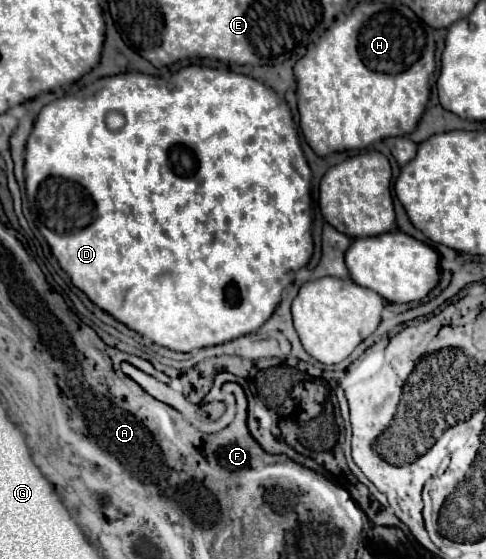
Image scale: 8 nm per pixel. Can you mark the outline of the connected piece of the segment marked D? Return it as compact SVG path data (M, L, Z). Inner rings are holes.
M198 64L180 68L167 80L142 72L126 72L100 78L94 84L72 93L72 96L58 98L44 106L26 144L26 194L30 210L36 216L38 230L48 240L52 254L68 272L72 284L80 288L98 308L112 314L116 320L120 320L140 336L146 336L152 342L176 352L192 352L256 332L280 304L282 292L288 284L292 284L296 270L306 266L312 256L312 172L300 148L298 130L294 126L290 108L286 122L286 106L286 100L260 80L230 70ZM110 112L120 112L126 118L122 130L110 130L106 126L104 118Z

